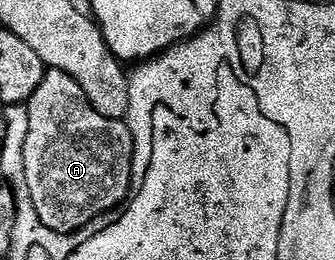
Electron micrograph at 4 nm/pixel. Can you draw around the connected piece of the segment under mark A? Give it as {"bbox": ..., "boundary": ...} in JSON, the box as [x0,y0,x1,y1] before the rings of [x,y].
{"bbox":[25,68,138,234],"boundary":[[[51,68],[45,69],[44,79],[28,99],[26,107],[29,116],[25,142],[26,181],[42,224],[59,234],[73,234],[86,224],[103,219],[107,210],[115,211],[129,197],[132,153],[138,150],[127,121],[99,114],[74,79],[66,76],[66,72]]]}

